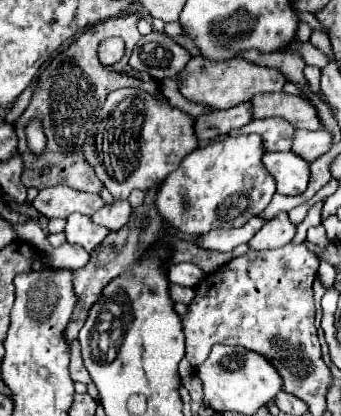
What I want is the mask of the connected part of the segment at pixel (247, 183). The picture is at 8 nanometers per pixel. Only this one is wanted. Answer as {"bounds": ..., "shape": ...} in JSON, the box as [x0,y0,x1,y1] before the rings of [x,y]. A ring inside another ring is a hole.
{"bounds":[156,135,276,235],"shape":[[[256,135],[228,137],[196,149],[160,185],[156,197],[158,213],[174,229],[188,235],[202,235],[212,229],[242,227],[248,219],[264,211],[276,193],[274,179],[266,173],[260,161],[262,155],[262,141]]]}

